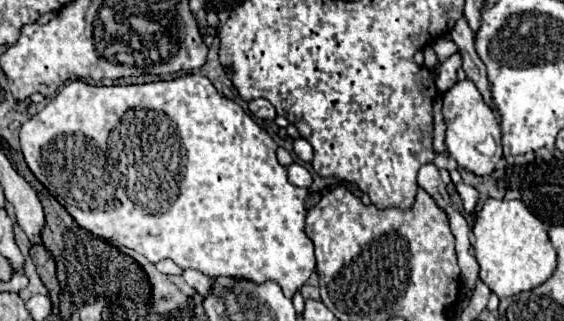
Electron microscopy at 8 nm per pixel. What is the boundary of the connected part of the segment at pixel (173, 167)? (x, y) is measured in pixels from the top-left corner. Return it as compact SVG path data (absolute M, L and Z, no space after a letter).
M185 74L173 80L157 80L149 84L127 86L91 86L83 80L73 80L65 84L41 112L37 112L19 128L19 140L25 162L35 174L35 178L51 192L51 196L59 200L59 204L63 204L63 208L75 218L75 222L83 230L99 238L105 238L107 242L117 242L121 246L133 248L135 252L149 258L153 264L157 264L163 258L169 258L181 268L195 268L211 278L243 276L247 280L255 280L257 284L263 284L263 280L275 280L283 288L283 294L287 298L291 298L295 290L299 290L315 270L313 242L305 234L307 188L299 188L289 182L287 168L277 162L275 140L237 102L219 96L211 80L203 74Z

